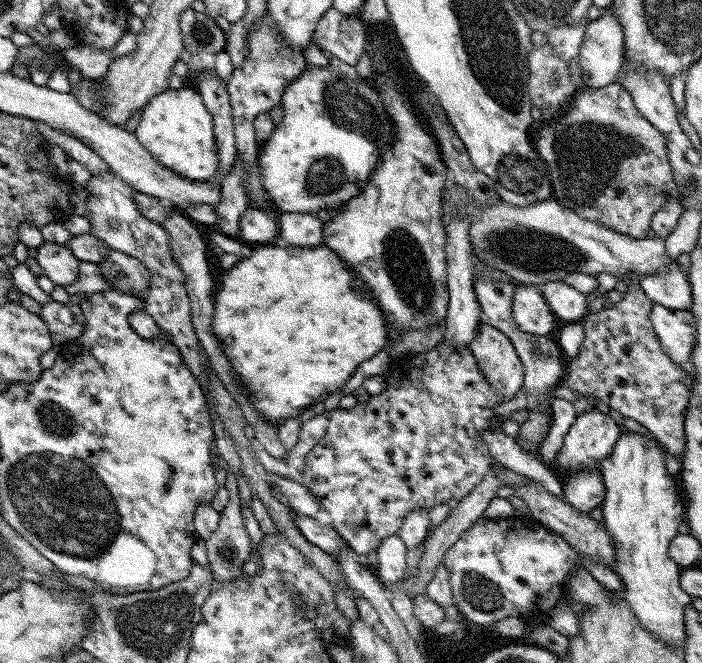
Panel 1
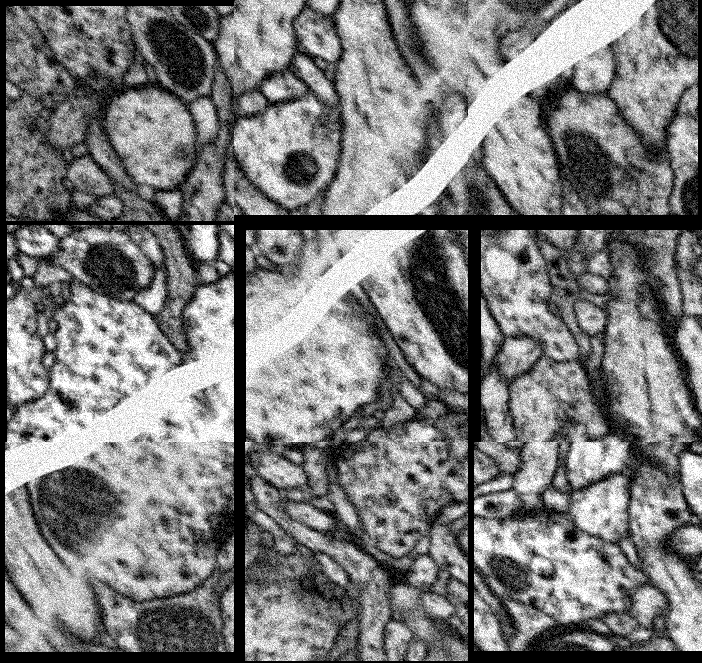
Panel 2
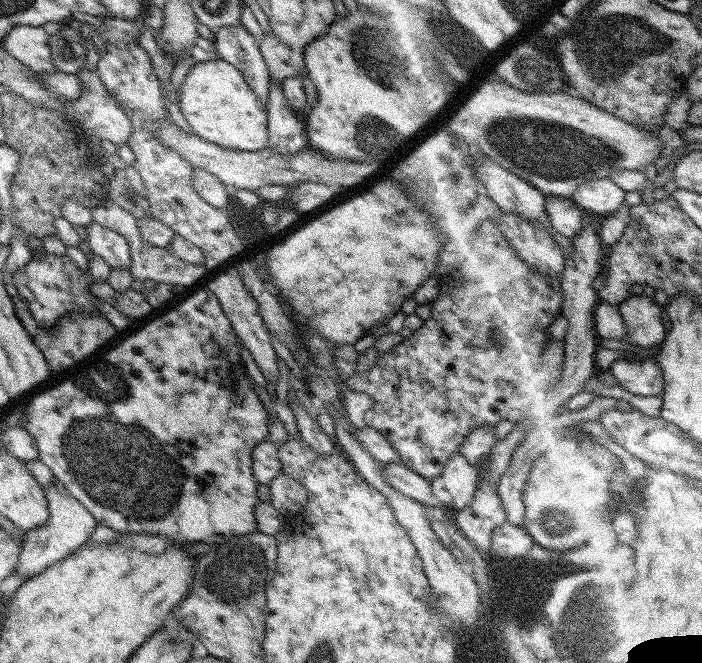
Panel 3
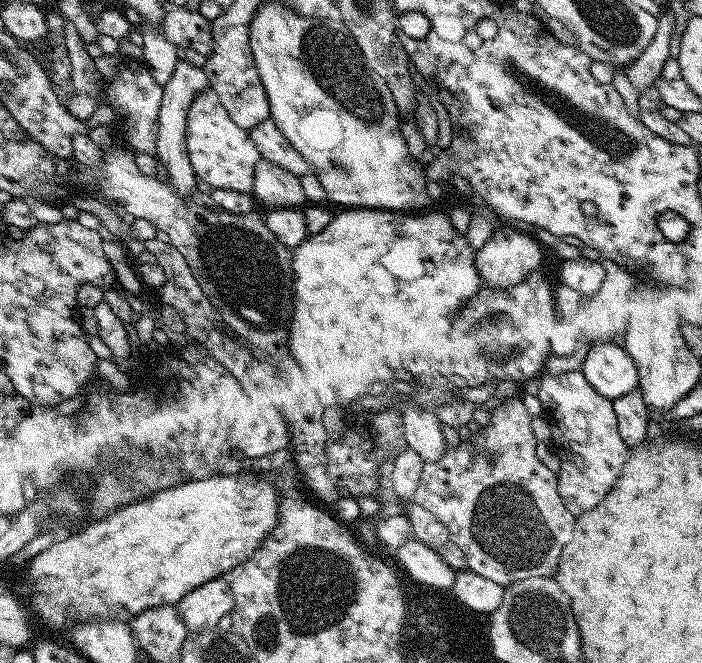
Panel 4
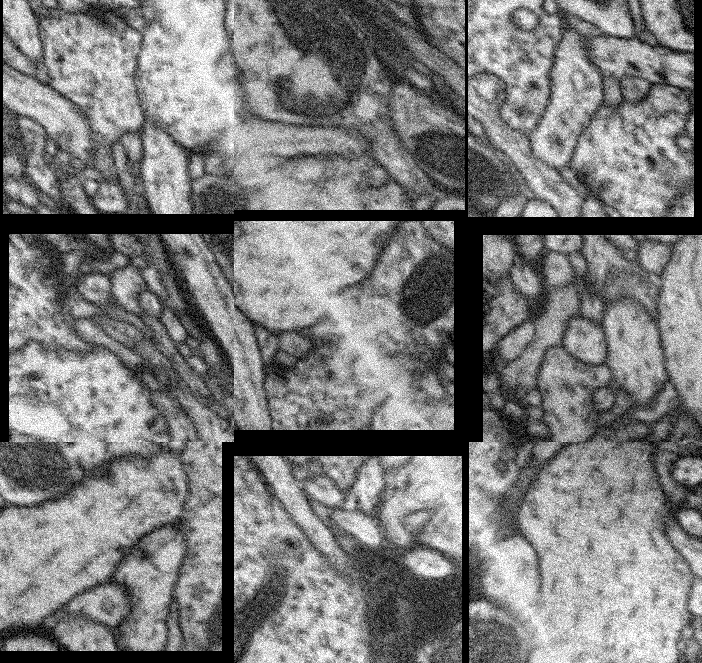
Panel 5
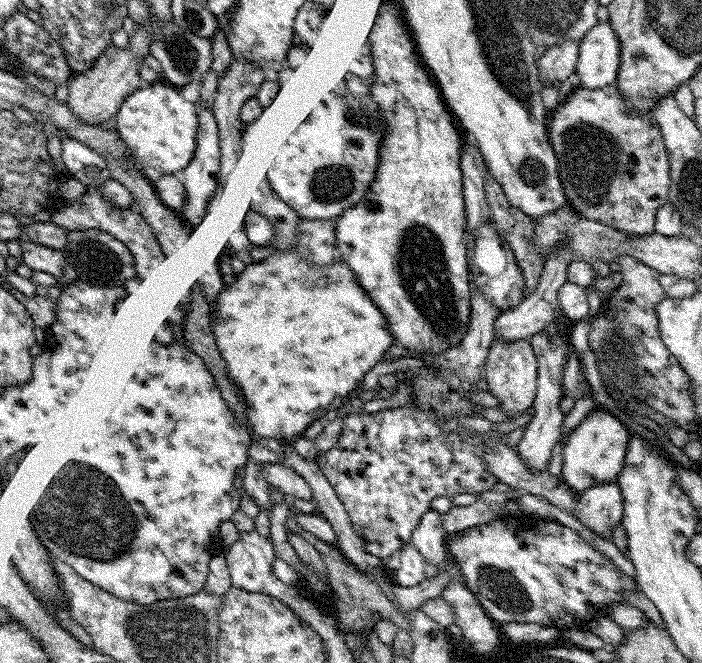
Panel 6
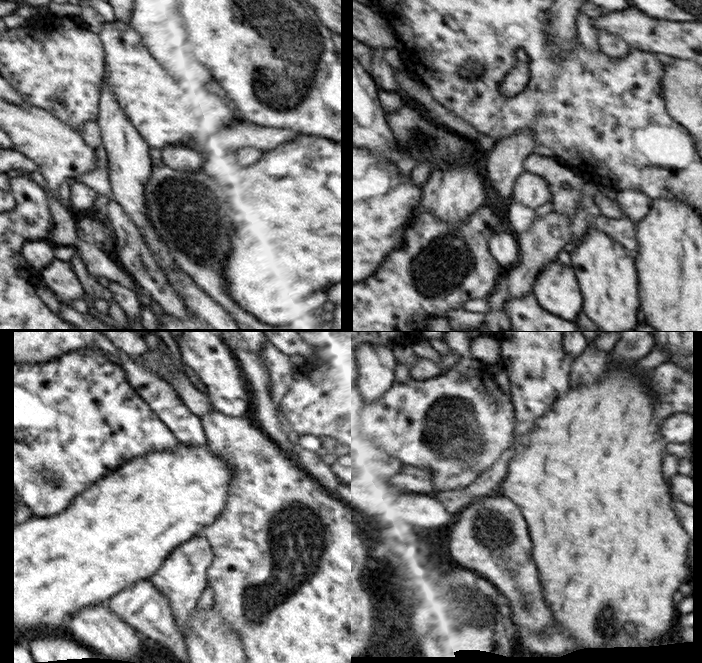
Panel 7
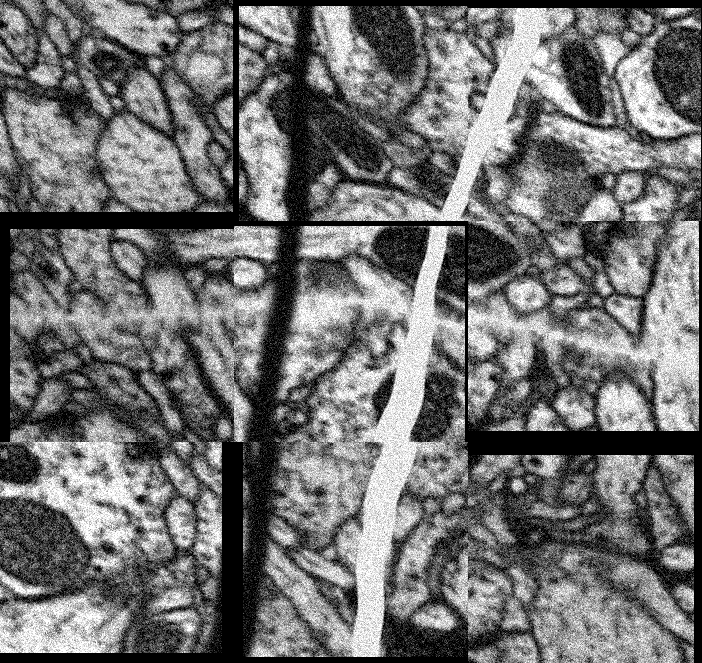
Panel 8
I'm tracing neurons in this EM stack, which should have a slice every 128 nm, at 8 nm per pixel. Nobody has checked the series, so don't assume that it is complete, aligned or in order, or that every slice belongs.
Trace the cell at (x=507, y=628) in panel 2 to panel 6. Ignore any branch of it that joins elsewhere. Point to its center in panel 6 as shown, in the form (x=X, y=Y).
(x=429, y=538)

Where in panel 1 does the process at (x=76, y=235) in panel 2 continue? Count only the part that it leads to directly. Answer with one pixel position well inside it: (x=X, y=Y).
(x=125, y=274)

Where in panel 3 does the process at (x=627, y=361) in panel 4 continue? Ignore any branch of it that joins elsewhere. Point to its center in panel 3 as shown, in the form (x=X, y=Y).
(x=644, y=318)

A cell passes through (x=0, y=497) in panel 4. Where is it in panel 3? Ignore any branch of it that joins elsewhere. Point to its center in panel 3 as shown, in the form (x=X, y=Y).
(x=71, y=524)

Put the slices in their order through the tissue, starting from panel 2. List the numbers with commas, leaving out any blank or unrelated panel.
2, 6, 1, 3, 8, 5, 7, 4

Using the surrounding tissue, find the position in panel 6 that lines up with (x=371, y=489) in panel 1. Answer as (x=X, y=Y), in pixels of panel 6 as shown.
(x=387, y=489)

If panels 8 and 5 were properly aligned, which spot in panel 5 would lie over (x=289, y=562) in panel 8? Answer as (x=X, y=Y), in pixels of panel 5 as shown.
(x=313, y=515)

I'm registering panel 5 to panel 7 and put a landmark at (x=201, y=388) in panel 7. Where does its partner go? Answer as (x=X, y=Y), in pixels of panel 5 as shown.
(x=209, y=405)

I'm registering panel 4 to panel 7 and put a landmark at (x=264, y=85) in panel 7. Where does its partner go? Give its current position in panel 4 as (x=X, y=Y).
(x=331, y=158)

